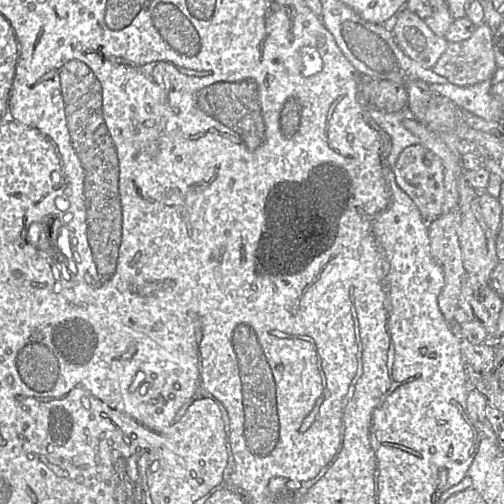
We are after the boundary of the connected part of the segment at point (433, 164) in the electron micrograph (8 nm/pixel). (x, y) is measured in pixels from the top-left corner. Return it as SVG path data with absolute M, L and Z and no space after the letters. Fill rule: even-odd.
M421 143L406 147L394 165L397 185L416 204L426 222L431 222L442 214L445 197L444 170L441 159Z

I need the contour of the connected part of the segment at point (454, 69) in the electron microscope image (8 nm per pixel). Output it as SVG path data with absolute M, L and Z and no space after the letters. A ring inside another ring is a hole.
M486 23L478 25L470 38L448 43L446 51L433 67L433 71L458 86L471 86L492 79L498 68L493 49L493 36L494 32Z

